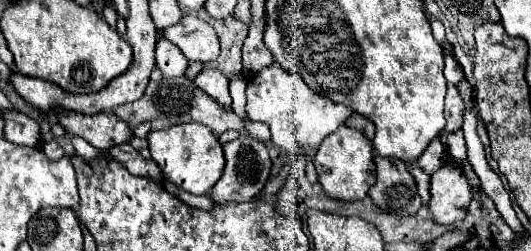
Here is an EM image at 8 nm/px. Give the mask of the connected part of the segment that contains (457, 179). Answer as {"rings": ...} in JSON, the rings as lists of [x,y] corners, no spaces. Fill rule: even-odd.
{"rings":[[[442,166],[432,174],[428,210],[440,226],[452,226],[464,220],[470,200],[470,186],[460,170],[450,170],[448,166]]]}

